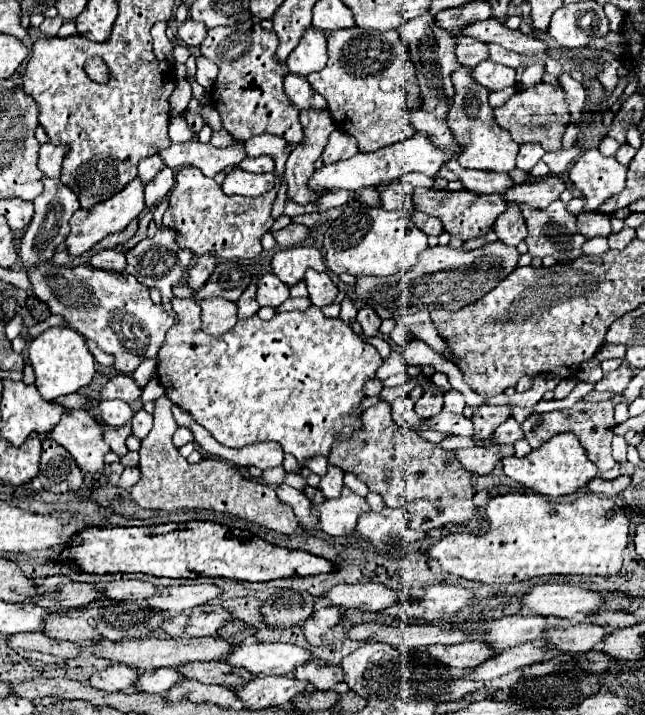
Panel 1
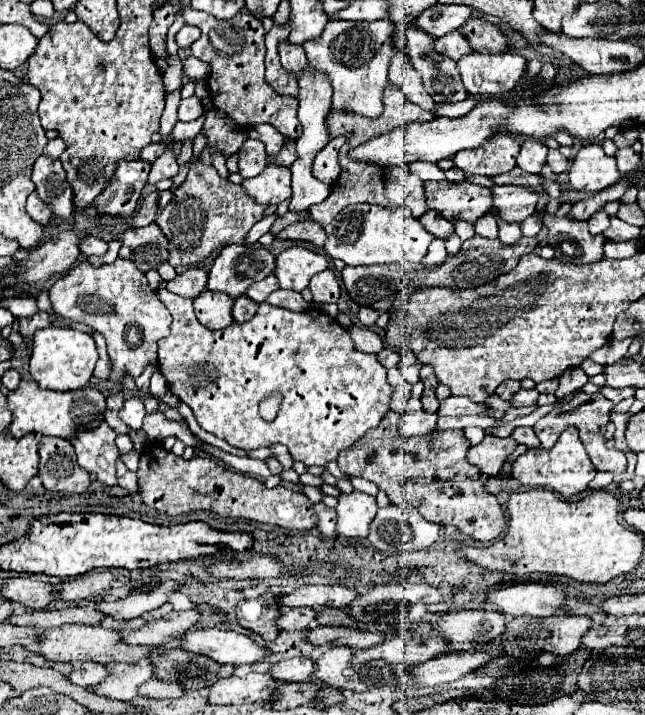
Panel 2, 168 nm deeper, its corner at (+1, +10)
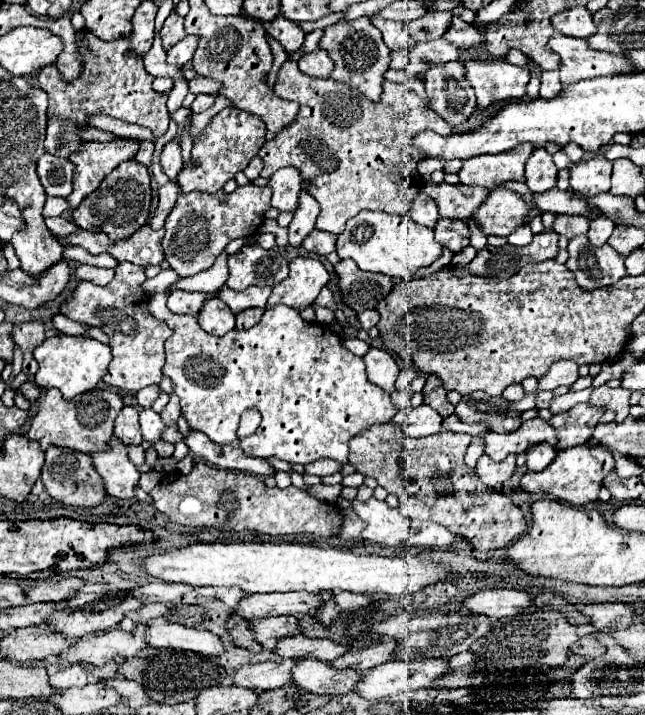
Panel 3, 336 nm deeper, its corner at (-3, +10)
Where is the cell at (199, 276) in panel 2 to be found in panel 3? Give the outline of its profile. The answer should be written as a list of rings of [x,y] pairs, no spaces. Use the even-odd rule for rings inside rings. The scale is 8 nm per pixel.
[[[172,290],[168,294],[168,308],[174,314],[198,314],[206,300],[204,292],[190,292],[190,290]]]

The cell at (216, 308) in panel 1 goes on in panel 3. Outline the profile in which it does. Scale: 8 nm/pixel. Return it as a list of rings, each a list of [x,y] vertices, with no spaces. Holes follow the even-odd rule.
[[[210,296],[198,312],[198,324],[214,336],[224,336],[234,328],[234,314],[218,296]]]

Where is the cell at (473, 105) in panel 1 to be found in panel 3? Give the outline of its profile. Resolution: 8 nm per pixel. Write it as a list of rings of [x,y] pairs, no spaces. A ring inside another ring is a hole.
[[[518,144],[508,152],[468,158],[464,160],[462,170],[458,172],[460,182],[468,186],[482,186],[488,190],[506,180],[524,182],[524,162],[532,150],[532,144]]]

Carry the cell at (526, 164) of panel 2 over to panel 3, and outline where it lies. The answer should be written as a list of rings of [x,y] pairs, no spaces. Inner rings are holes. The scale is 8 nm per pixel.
[[[536,148],[526,160],[526,186],[532,192],[544,192],[556,186],[556,164],[546,148]]]

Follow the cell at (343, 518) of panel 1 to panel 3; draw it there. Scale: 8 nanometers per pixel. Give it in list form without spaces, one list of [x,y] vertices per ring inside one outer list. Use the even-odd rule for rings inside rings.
[[[374,496],[366,502],[352,500],[352,510],[366,524],[360,534],[362,540],[394,548],[410,536],[410,524],[402,514],[398,514],[398,508],[388,508],[386,502],[380,502]]]

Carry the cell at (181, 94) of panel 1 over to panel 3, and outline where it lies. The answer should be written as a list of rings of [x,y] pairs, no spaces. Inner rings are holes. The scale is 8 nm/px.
[[[174,138],[170,140],[164,148],[162,148],[162,154],[160,154],[160,164],[162,164],[162,170],[164,174],[170,178],[170,180],[176,180],[176,176],[180,174],[182,170],[182,158],[180,158],[180,142]]]

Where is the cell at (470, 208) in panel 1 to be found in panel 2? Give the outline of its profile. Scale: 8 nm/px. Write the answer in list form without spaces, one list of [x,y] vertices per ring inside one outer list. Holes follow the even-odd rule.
[[[448,180],[426,182],[426,202],[430,210],[436,210],[450,222],[468,220],[476,222],[480,216],[492,210],[492,190],[472,182],[450,184]]]

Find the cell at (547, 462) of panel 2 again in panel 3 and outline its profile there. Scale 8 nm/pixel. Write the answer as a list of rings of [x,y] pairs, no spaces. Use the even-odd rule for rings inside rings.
[[[580,444],[574,448],[566,448],[556,454],[554,462],[540,472],[526,472],[520,480],[520,488],[526,492],[546,492],[558,500],[564,500],[572,506],[584,506],[588,502],[598,500],[598,490],[602,486],[602,478],[614,470],[614,458],[610,450],[602,444]]]

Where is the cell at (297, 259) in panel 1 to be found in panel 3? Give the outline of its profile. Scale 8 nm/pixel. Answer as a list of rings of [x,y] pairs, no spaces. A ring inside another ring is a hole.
[[[294,258],[290,262],[290,274],[284,282],[272,286],[270,306],[286,304],[292,308],[310,306],[320,294],[322,286],[330,280],[328,270],[320,260],[314,258]]]

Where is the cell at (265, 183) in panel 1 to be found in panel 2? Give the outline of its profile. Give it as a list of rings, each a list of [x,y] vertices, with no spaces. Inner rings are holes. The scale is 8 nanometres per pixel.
[[[266,166],[262,174],[244,180],[242,188],[256,198],[258,204],[280,204],[290,198],[290,176],[292,172],[288,168],[280,166]]]

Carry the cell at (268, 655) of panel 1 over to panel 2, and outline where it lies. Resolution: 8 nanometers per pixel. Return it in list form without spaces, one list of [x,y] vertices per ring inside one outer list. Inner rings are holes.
[[[220,628],[188,630],[188,634],[184,634],[184,638],[178,638],[178,642],[182,650],[204,654],[220,664],[234,664],[234,666],[254,664],[268,654],[266,648],[260,648],[248,636]]]

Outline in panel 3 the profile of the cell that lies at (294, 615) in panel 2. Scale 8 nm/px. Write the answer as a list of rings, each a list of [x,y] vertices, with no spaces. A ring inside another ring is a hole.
[[[274,616],[252,622],[252,630],[256,632],[258,642],[266,642],[268,638],[286,638],[296,636],[298,630],[298,618],[296,616]]]

